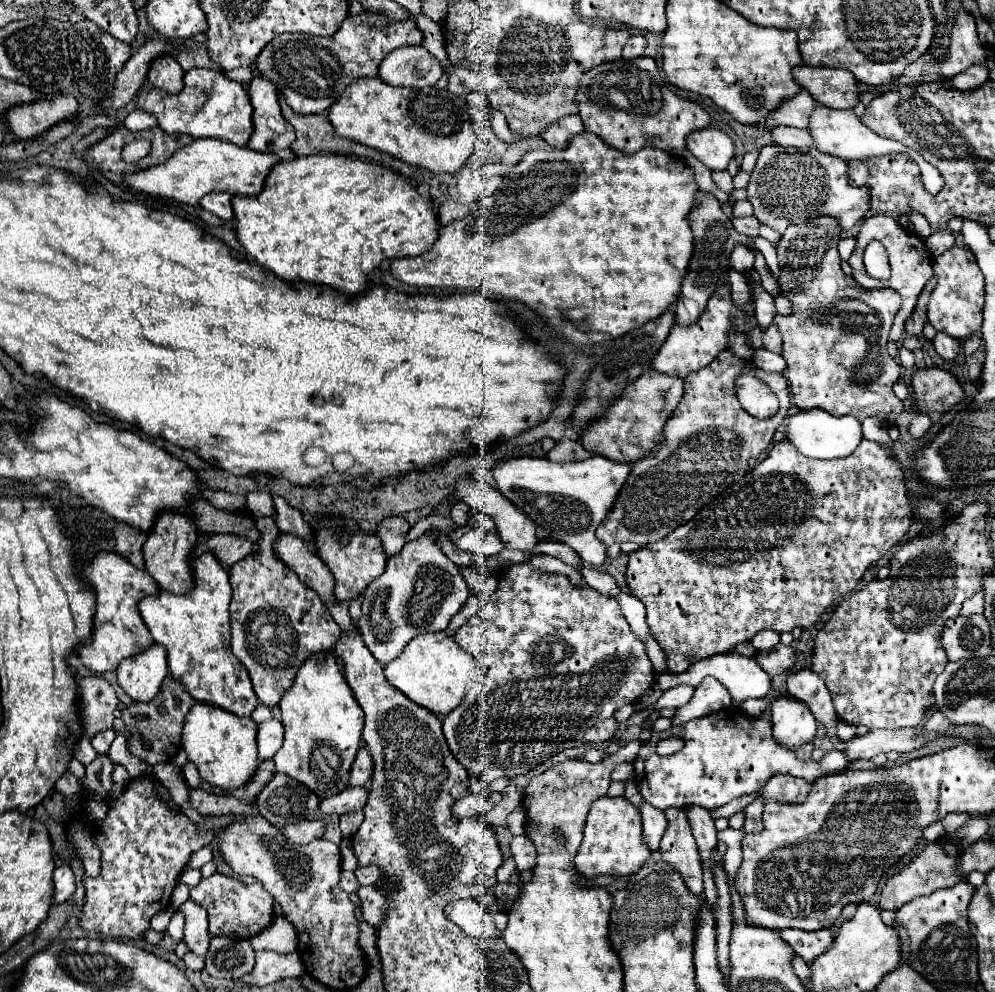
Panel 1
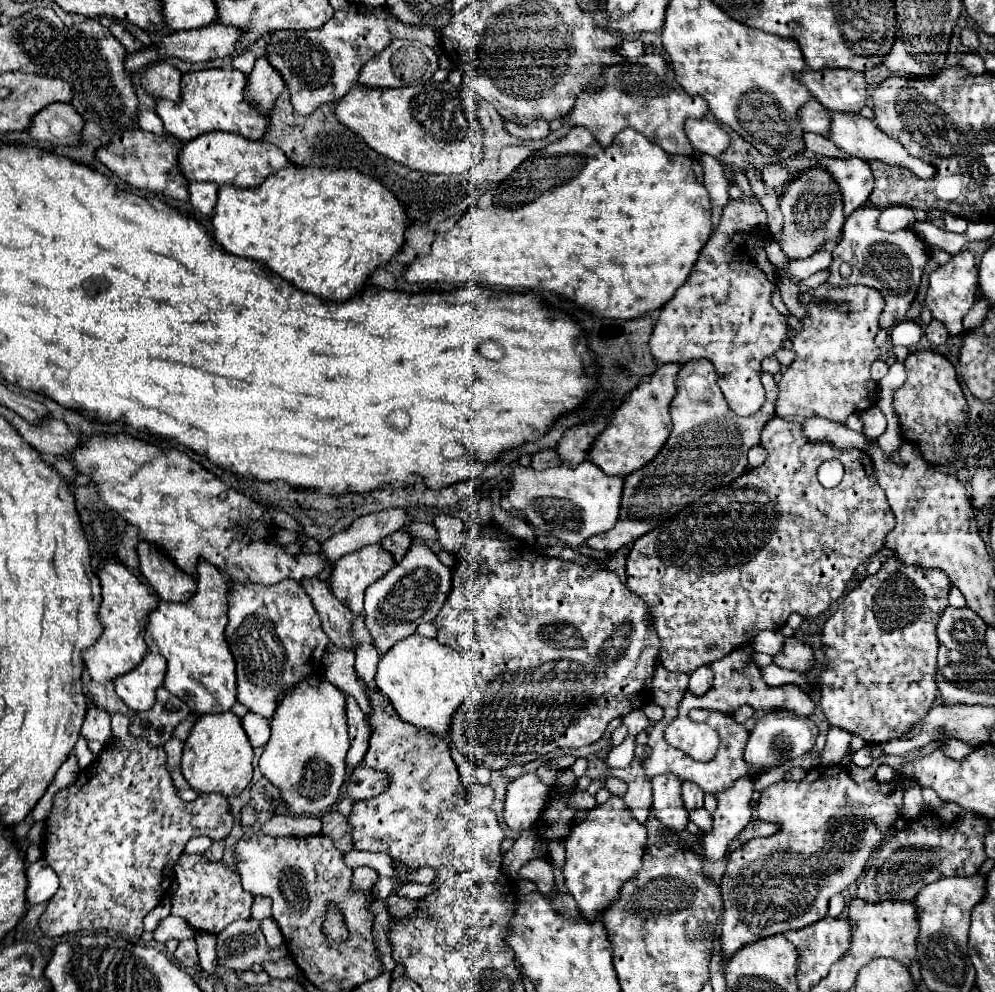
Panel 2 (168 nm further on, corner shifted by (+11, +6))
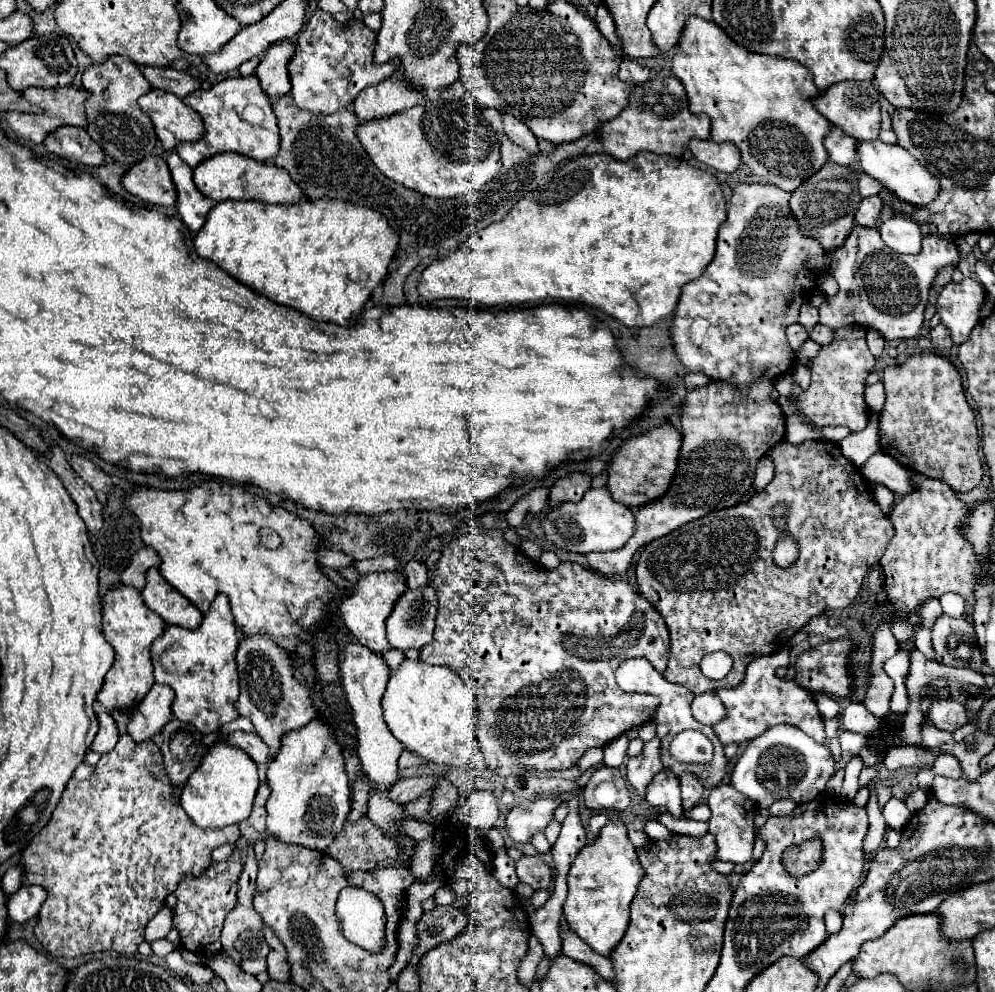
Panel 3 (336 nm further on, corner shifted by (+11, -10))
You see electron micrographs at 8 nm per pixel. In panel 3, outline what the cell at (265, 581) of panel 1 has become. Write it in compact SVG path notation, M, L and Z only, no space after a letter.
M251 636L241 640L237 650L239 664L239 680L241 680L241 696L235 704L237 712L249 718L255 726L255 732L269 746L271 756L275 756L281 748L281 736L303 728L313 720L311 704L307 704L307 684L315 680L315 668L309 664L311 648L309 644L299 646L299 654L305 658L295 658L283 648L275 648L267 636Z

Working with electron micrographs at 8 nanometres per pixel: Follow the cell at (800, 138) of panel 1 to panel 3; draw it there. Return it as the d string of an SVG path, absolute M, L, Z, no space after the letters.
M859 172L859 194L861 194L863 198L867 198L867 196L877 196L877 194L881 194L883 190L887 190L887 188L883 188L883 184L879 184L875 178Z

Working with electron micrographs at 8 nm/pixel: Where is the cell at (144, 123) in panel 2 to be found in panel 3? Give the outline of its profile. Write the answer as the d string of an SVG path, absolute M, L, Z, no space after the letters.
M171 152L167 156L167 166L177 190L177 212L187 224L187 228L197 232L205 224L209 210L215 206L215 200L199 192L193 182L193 170L177 156L177 152Z

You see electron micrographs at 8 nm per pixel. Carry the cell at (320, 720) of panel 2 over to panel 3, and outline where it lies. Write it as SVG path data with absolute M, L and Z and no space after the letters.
M311 720L307 726L283 736L283 748L267 768L271 796L267 800L267 830L273 838L325 852L343 830L351 810L351 788L345 774L341 746L331 732Z

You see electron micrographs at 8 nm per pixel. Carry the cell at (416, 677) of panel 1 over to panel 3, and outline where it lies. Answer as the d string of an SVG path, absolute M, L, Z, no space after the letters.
M403 660L397 670L391 672L391 680L387 684L387 692L383 696L383 716L393 732L393 736L413 754L423 756L425 760L439 764L439 766L465 766L469 764L471 754L479 750L477 742L477 702L473 696L473 688L463 684L459 676L453 676L443 666L423 664L419 660Z

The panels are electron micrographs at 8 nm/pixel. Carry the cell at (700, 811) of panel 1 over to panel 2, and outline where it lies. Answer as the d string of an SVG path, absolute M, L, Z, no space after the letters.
M683 784L683 804L687 812L693 812L703 806L703 790L695 784Z

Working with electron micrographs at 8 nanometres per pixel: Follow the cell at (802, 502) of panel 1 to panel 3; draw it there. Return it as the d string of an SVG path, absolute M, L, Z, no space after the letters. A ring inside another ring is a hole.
M787 440L777 444L769 456L773 458L775 462L775 478L773 482L767 484L765 490L757 492L751 496L749 502L745 504L737 504L733 508L727 508L727 510L715 510L695 522L689 522L677 530L673 530L671 534L665 534L657 540L653 540L651 544L645 546L645 550L641 552L641 558L637 562L637 584L639 584L639 594L643 594L643 598L647 598L651 604L657 606L657 610L661 612L661 616L665 618L665 624L669 628L669 634L671 634L671 656L669 656L669 664L667 664L667 670L663 672L663 678L667 682L673 682L673 684L681 684L681 686L687 686L693 694L703 694L703 692L713 692L717 688L735 688L739 686L743 680L745 680L745 668L751 660L755 658L761 658L761 656L767 656L767 654L775 654L779 652L781 648L787 646L789 638L799 632L813 616L819 616L827 610L843 610L847 608L855 596L859 594L861 590L861 584L863 584L863 578L867 574L867 570L883 556L889 540L893 538L893 524L889 522L889 518L881 512L881 508L875 504L873 496L871 496L871 490L869 490L869 484L865 480L863 474L859 474L859 470L855 466L847 466L847 468L827 468L827 442L825 440L817 440L817 442L803 442L799 446L793 446L789 444ZM775 506L783 506L787 512L789 512L789 534L797 538L797 544L799 544L799 560L797 560L797 566L791 566L791 568L779 568L773 558L771 558L771 552L773 552L773 546L777 542L777 528L773 524L773 520L769 518L769 512L775 508ZM715 650L723 650L727 652L731 658L733 658L733 668L731 672L723 678L723 680L709 680L701 674L699 670L699 662L705 654L709 652L715 652Z

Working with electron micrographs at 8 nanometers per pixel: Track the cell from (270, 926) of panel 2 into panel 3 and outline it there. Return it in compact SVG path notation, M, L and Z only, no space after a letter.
M241 960L241 970L245 972L245 974L259 974L259 972L263 972L267 966L265 966L265 960Z

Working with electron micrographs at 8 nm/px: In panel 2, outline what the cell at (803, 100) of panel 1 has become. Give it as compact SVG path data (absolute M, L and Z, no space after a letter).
M811 98L809 102L805 102L805 104L799 108L797 120L799 120L801 128L805 128L807 132L815 132L815 134L827 136L829 112L827 112L815 98Z

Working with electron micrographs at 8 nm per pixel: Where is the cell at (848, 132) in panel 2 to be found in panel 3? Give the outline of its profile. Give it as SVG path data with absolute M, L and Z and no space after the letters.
M881 140L859 142L859 168L913 206L927 206L941 190L939 178L935 178L923 164L919 164L919 160L915 160L905 148L891 146Z

